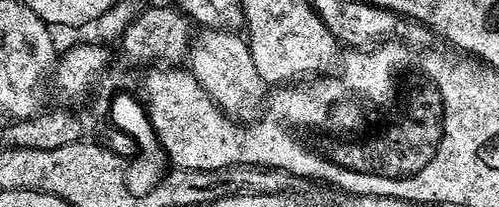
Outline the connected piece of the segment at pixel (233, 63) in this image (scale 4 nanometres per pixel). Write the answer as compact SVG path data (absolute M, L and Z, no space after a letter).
M203 27L194 34L189 50L189 72L208 93L212 101L228 115L236 115L242 109L262 102L265 82L253 65L248 42L235 31Z

